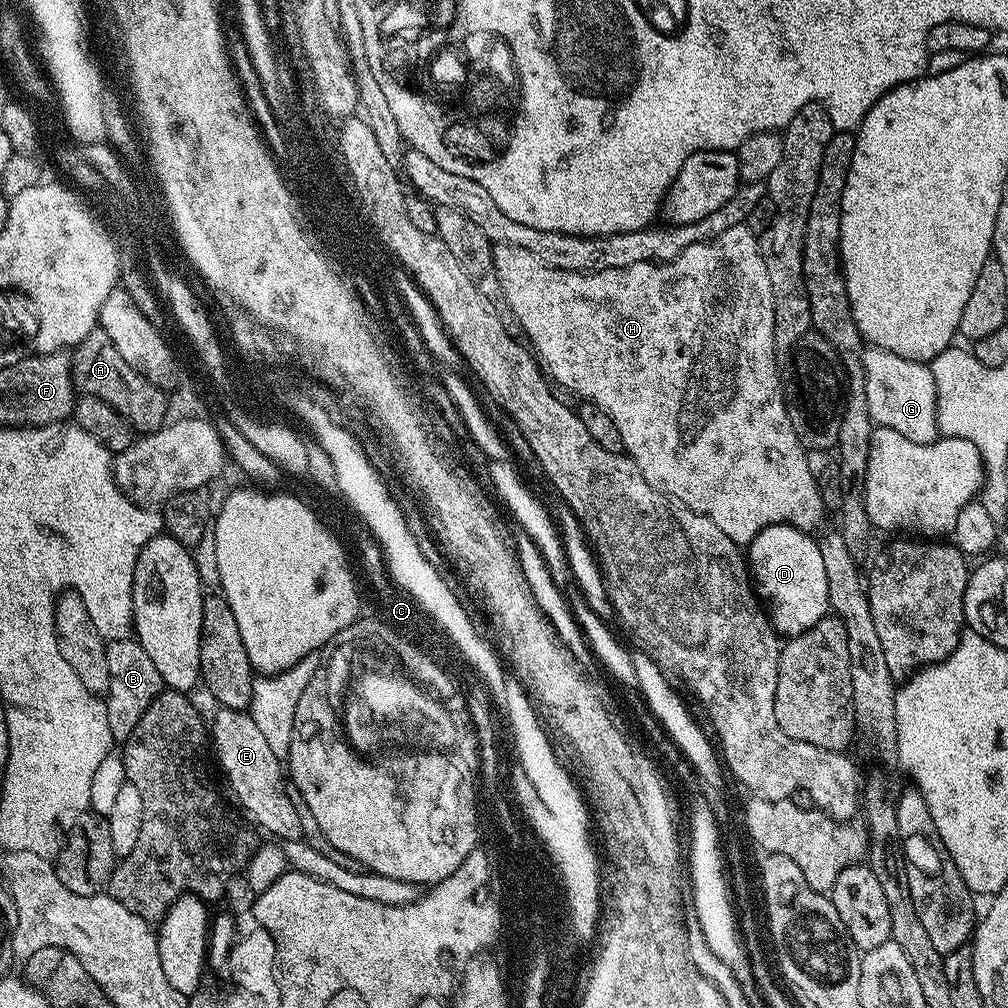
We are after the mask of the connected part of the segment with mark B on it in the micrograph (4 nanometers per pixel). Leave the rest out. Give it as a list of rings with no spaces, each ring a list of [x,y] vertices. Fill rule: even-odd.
[[[135,638],[107,641],[106,662],[110,666],[110,686],[106,693],[110,734],[113,741],[123,742],[130,738],[134,726],[138,726],[138,718],[146,714],[146,706],[154,702],[164,683],[154,662],[150,662],[146,650],[142,650],[140,641]]]

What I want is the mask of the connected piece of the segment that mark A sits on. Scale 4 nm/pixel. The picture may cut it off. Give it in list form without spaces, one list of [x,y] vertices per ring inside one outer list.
[[[99,326],[93,328],[90,334],[86,334],[86,338],[75,349],[71,361],[72,382],[77,393],[102,398],[102,402],[114,406],[114,410],[118,410],[118,414],[122,414],[122,418],[127,420],[137,433],[147,434],[164,427],[169,415],[169,397],[165,389],[159,384],[153,384],[135,368],[130,367],[126,358],[122,358],[122,354],[114,350],[108,335]]]

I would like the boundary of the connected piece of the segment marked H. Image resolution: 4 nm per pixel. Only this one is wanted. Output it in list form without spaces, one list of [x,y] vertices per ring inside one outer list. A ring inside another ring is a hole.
[[[747,223],[733,226],[713,240],[692,245],[673,260],[601,272],[567,272],[547,265],[530,250],[518,245],[497,244],[493,247],[492,257],[502,294],[520,324],[521,333],[525,337],[528,335],[527,343],[541,369],[559,387],[568,388],[581,401],[606,410],[606,414],[614,418],[614,426],[618,426],[618,434],[622,434],[624,452],[636,463],[636,469],[644,475],[644,481],[651,488],[663,492],[677,505],[689,508],[691,512],[708,516],[710,522],[722,530],[722,534],[741,546],[751,544],[752,539],[766,526],[791,524],[793,528],[801,528],[806,533],[811,533],[812,528],[819,526],[826,509],[820,497],[817,473],[812,473],[808,465],[809,453],[798,442],[794,426],[790,426],[782,376],[776,373],[778,349],[774,342],[774,302],[770,274],[766,274],[766,262],[762,262],[757,233],[750,231]]]

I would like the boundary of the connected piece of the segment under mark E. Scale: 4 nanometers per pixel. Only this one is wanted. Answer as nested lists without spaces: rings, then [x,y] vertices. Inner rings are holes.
[[[217,707],[216,713],[210,716],[210,744],[216,747],[216,756],[220,759],[220,768],[228,779],[234,795],[240,799],[240,804],[257,820],[255,823],[261,829],[269,832],[269,837],[277,841],[303,841],[302,812],[297,801],[288,797],[286,787],[286,772],[282,762],[270,750],[266,737],[259,730],[254,718],[247,711],[239,712],[229,708]]]

